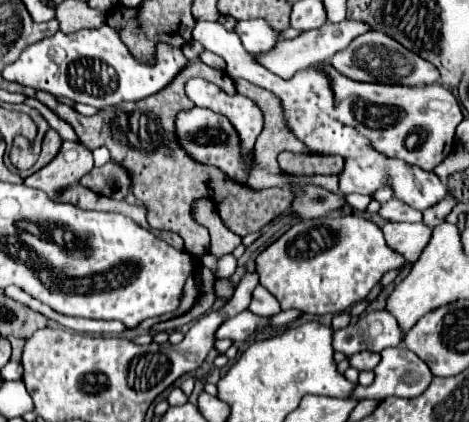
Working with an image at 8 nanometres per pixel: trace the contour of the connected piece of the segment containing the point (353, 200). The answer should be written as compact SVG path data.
M348 195L346 197L346 203L356 211L364 211L370 201L372 201L372 197L364 197L364 195Z

